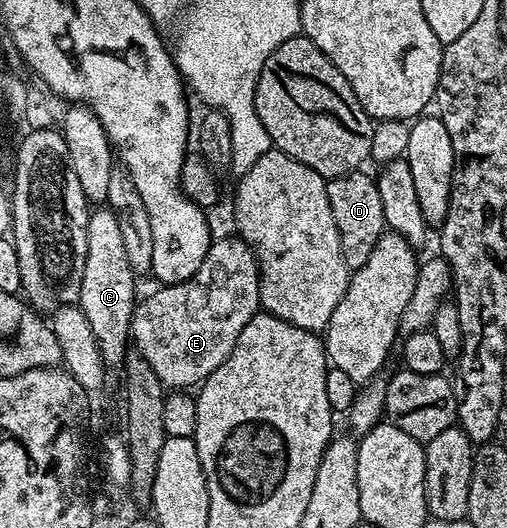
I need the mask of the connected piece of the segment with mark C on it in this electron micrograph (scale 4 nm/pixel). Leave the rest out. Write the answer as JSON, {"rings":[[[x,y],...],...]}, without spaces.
{"rings":[[[107,208],[93,209],[88,215],[88,247],[78,305],[86,320],[90,320],[105,367],[119,367],[130,349],[132,314],[138,301],[136,282],[137,275],[132,273],[130,260],[126,260],[126,248],[122,248],[122,232],[114,212]]]}

